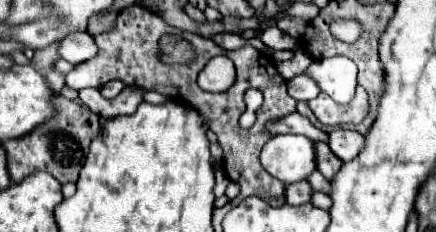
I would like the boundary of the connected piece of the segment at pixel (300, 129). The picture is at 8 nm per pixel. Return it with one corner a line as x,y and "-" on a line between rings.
293,112
289,116
285,116
285,120
281,118
277,124
267,126
269,132
273,134
303,134
315,142
329,142
329,134
315,128
305,116
301,116
299,112

